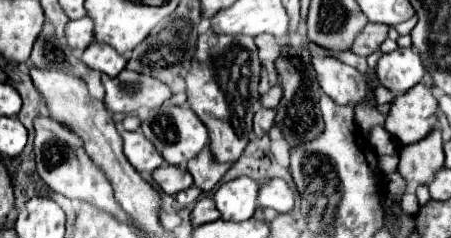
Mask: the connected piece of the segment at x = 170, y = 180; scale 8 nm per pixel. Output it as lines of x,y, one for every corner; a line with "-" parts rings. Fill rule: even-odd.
162,165
162,167
158,167
152,173
152,179
168,195
176,195
176,193
180,193
186,187
192,185
190,173
186,169
182,169
182,167
176,167
176,165

